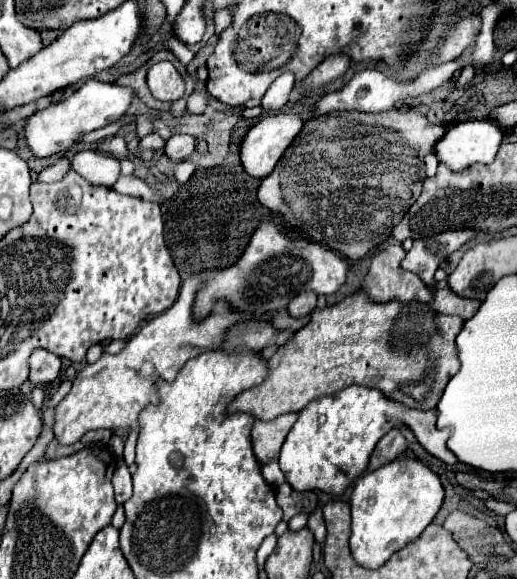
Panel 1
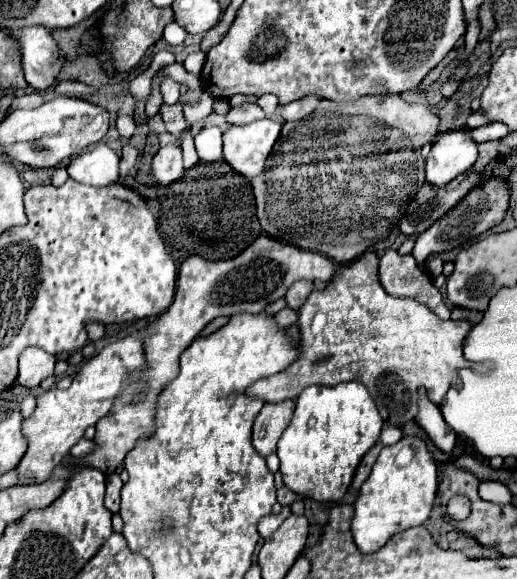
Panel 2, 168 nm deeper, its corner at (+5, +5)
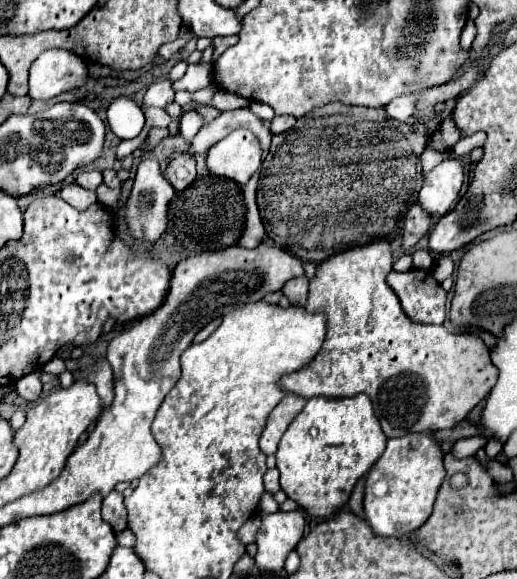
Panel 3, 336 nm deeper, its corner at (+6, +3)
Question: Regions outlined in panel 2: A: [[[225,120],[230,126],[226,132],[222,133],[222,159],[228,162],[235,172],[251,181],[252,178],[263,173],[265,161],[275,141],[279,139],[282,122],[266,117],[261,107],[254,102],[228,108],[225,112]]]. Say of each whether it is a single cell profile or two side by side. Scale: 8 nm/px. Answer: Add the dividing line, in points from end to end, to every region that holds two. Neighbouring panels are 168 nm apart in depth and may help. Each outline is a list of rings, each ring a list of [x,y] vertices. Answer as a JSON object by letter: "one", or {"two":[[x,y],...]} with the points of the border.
{"A":{"two":[[265,116],[245,124],[230,125]]}}

